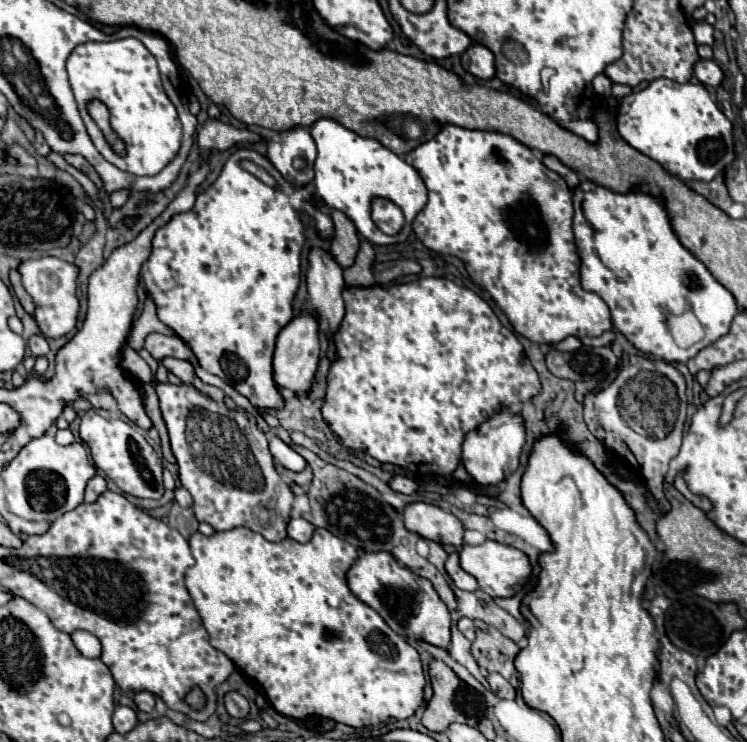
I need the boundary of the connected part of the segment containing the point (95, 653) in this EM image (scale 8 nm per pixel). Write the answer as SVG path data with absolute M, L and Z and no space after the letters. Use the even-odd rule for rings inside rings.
M77 630L71 634L71 640L83 656L87 656L87 658L99 658L101 656L101 644L93 634L89 634L85 630Z

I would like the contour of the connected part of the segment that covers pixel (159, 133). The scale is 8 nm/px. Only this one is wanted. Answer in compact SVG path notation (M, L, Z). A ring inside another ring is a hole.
M123 38L113 42L79 44L67 58L67 72L85 128L95 148L107 162L137 176L155 176L177 156L183 126L175 112L175 106L171 104L171 100L167 100L167 94L161 86L155 58L143 44L139 44L139 40ZM91 98L99 98L109 106L111 128L117 138L125 142L125 154L117 154L105 140L99 126L89 118L85 106Z

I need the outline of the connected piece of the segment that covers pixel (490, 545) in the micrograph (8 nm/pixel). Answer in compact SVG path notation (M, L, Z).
M485 540L481 546L463 546L459 552L459 560L461 560L461 568L471 576L475 576L475 580L479 582L479 588L493 598L513 596L515 592L521 590L521 586L531 574L529 558L521 550L495 540Z

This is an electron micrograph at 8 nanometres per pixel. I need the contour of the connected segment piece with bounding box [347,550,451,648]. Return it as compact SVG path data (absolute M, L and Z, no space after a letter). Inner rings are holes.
M363 552L347 570L347 584L351 592L371 606L393 632L411 640L425 640L429 644L447 648L451 640L451 616L447 606L439 600L427 578L421 578L401 566L391 552Z

